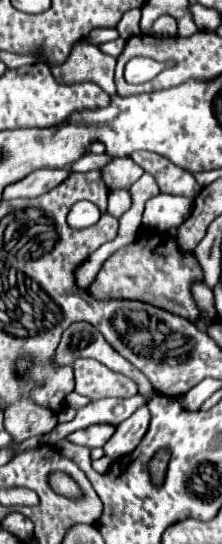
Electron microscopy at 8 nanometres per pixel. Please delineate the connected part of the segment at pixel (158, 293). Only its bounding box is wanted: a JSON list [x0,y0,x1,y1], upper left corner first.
[90,235,202,323]

